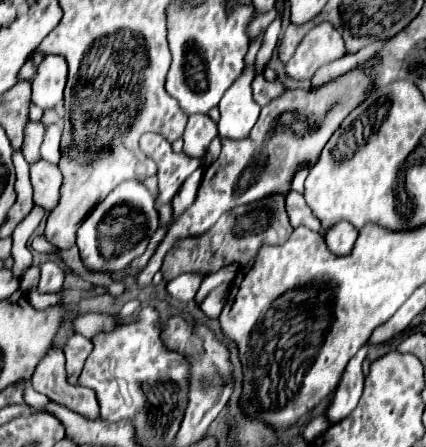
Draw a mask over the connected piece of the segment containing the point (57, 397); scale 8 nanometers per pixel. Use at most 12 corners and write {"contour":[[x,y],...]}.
{"contour":[[52,345],[32,375],[50,401],[98,417],[92,389],[70,385],[60,347]]}

